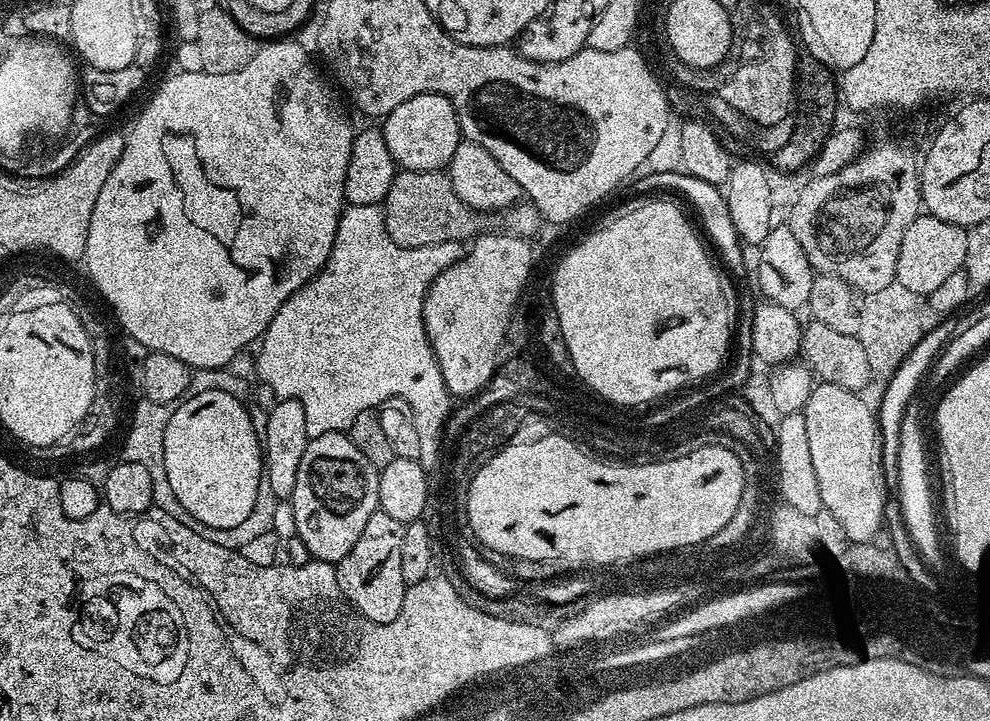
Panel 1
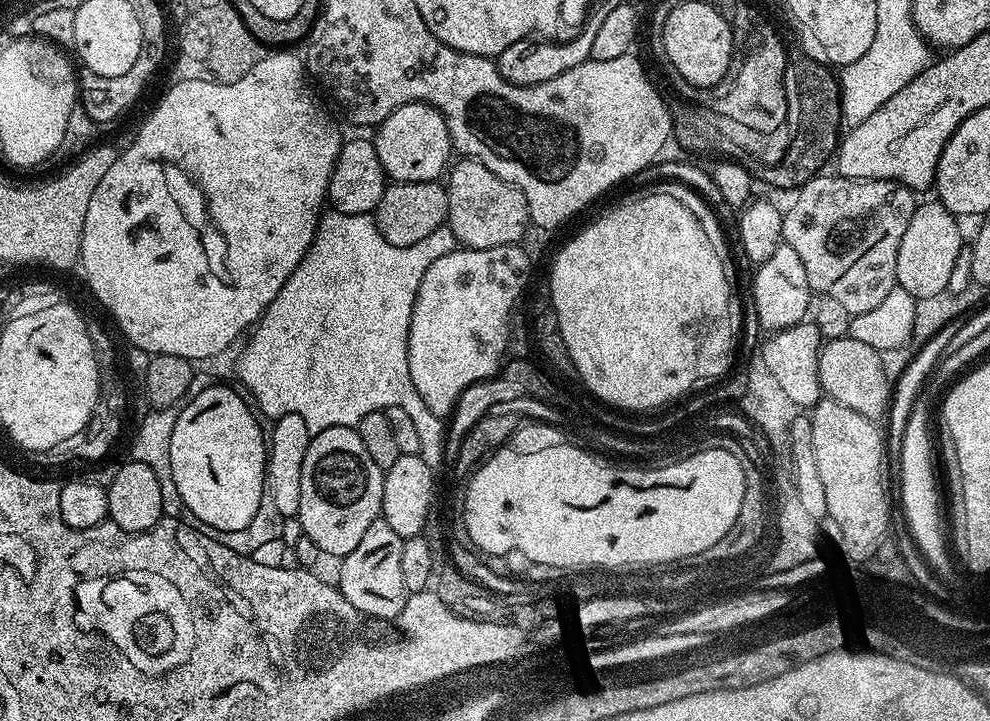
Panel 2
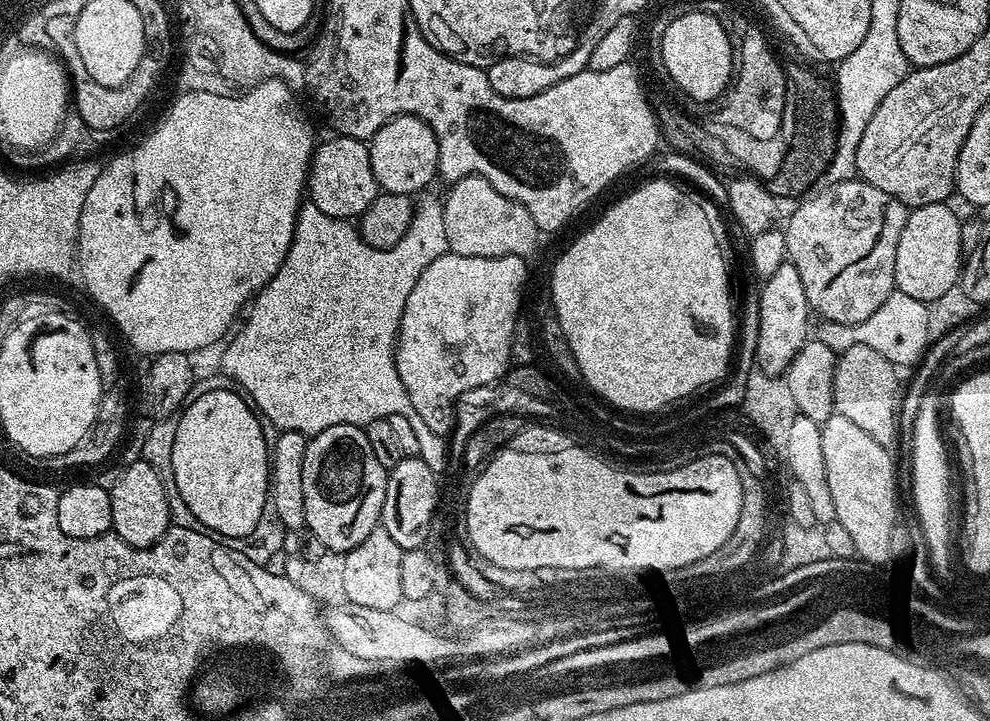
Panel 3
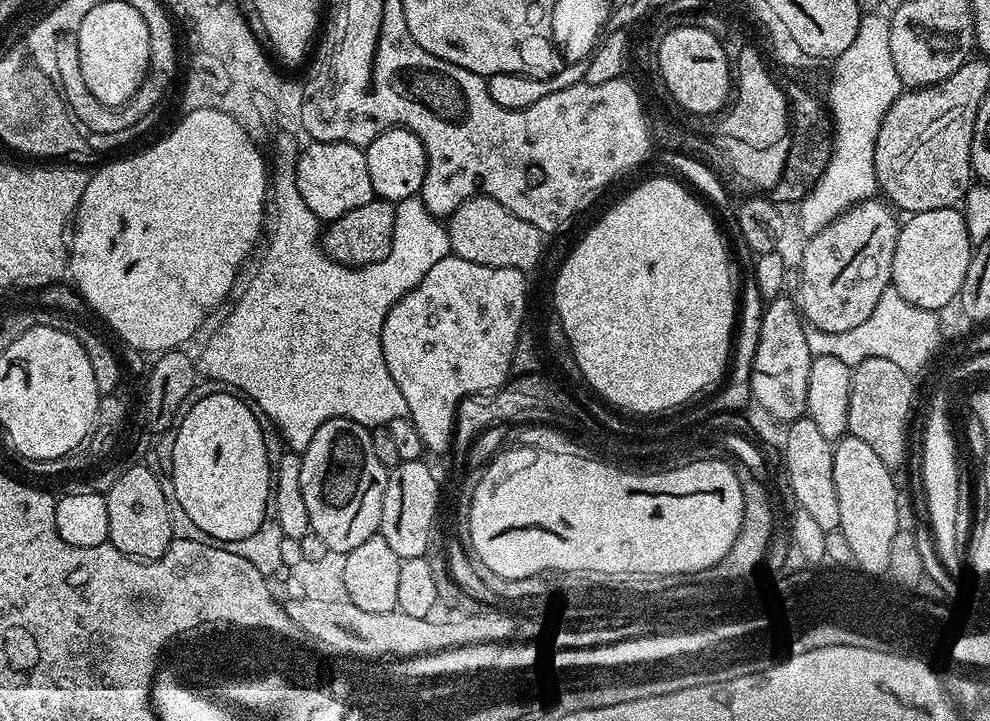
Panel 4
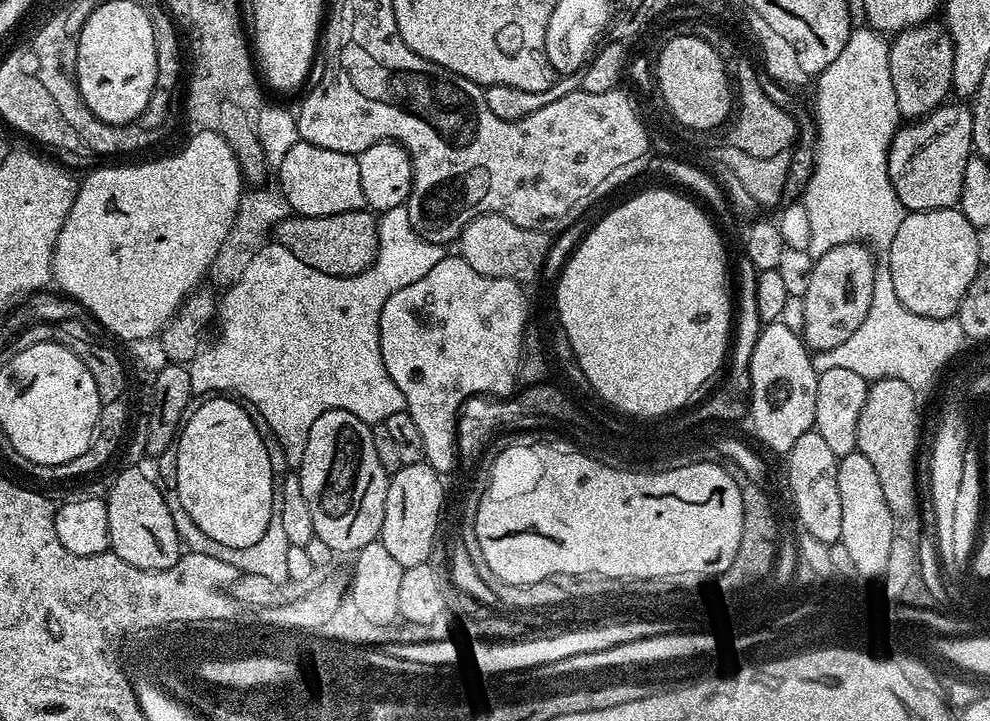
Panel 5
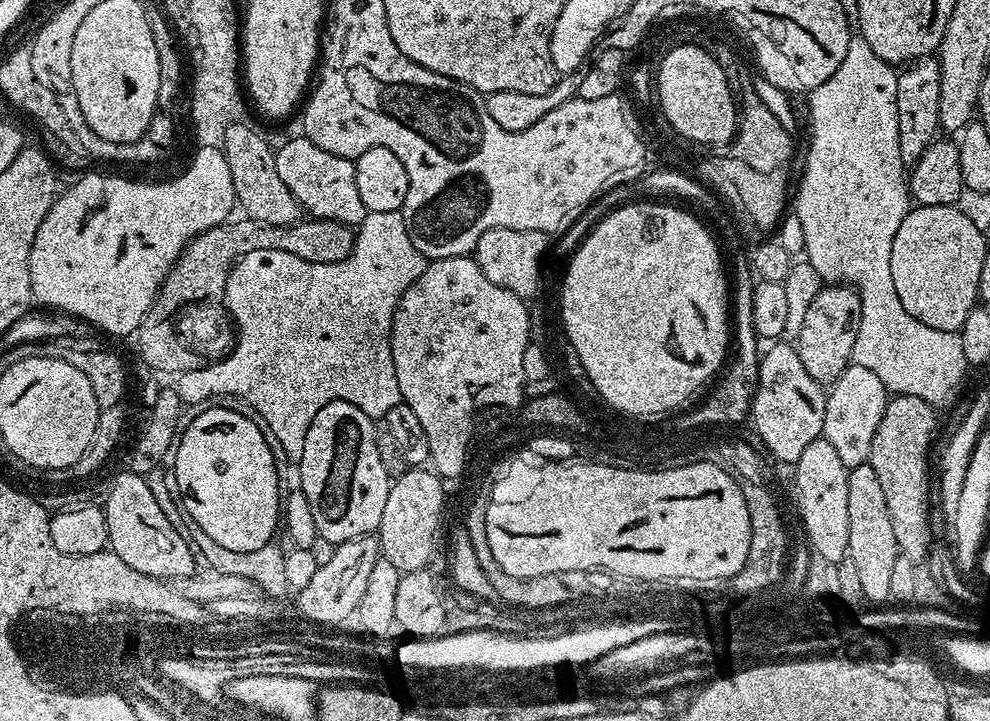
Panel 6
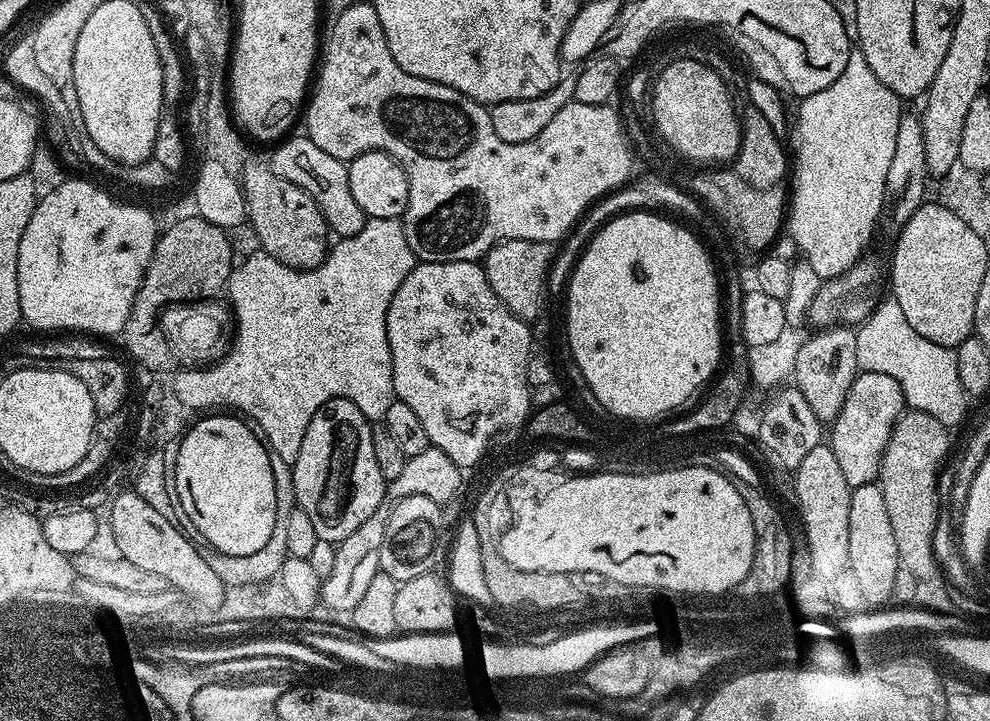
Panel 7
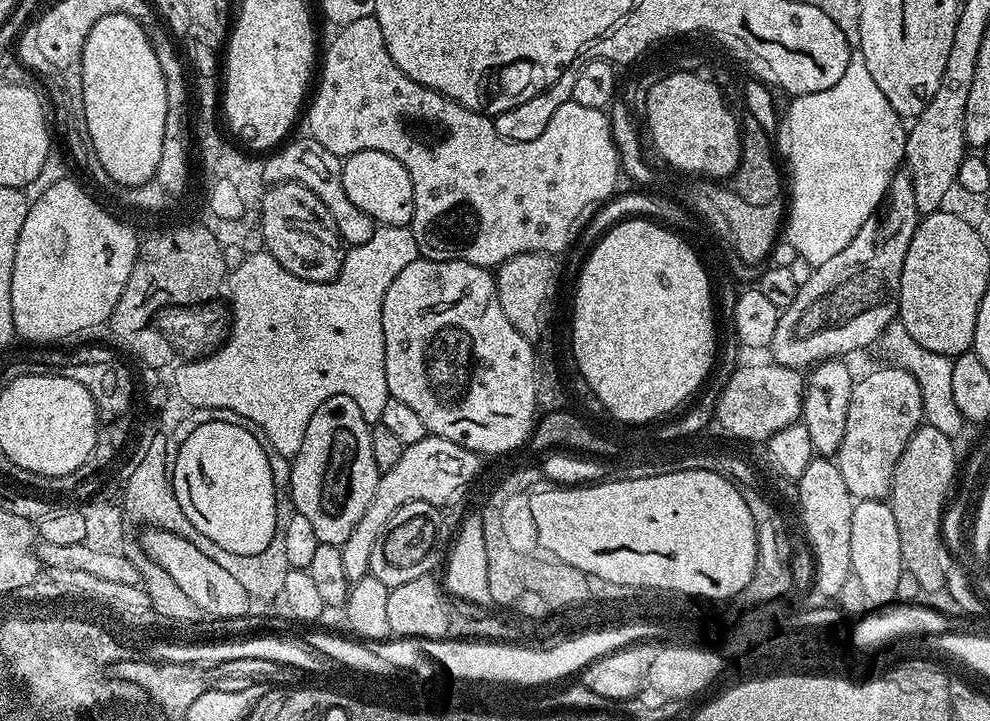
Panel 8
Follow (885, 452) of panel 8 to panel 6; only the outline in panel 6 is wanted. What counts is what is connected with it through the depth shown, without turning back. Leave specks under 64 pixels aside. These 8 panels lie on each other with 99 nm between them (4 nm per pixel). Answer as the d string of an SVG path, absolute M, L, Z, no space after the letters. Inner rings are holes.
M851 363L827 389L824 397L824 435L823 439L834 446L842 466L854 469L860 464L867 464L870 446L874 442L874 434L878 430L878 422L882 422L882 414L886 410L890 393L878 374L866 370L866 366Z

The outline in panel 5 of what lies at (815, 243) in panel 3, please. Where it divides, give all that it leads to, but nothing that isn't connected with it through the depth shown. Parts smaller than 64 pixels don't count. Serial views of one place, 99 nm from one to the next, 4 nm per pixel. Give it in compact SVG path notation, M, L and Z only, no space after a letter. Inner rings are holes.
M863 243L839 244L834 246L826 254L815 257L816 265L808 276L808 285L804 288L804 328L802 335L805 344L813 353L834 350L841 342L846 342L858 326L862 326L866 319L866 310L870 310L870 298L874 298L874 274L876 273L877 261L872 261L874 255L871 247Z

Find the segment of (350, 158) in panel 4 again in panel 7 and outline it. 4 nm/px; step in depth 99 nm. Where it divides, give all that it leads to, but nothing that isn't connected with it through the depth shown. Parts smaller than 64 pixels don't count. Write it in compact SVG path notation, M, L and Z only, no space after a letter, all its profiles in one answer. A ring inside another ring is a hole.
M289 135L287 139L273 147L277 148L273 150L270 159L272 171L313 196L314 202L324 215L326 224L333 233L337 232L335 234L337 237L358 234L358 230L362 230L366 217L362 206L354 202L354 194L350 190L348 164L334 158L334 154L326 154L326 150L314 146L314 142L308 139L307 135L299 135Z

